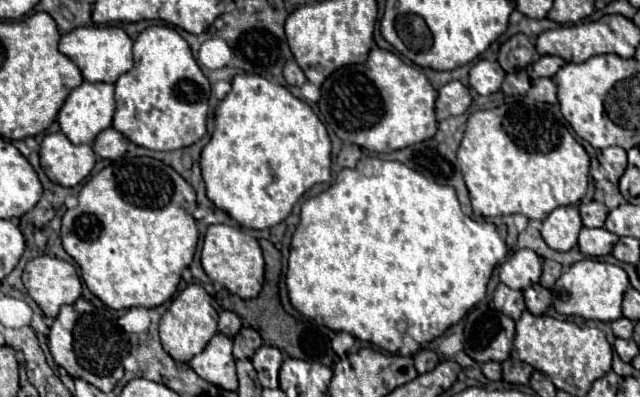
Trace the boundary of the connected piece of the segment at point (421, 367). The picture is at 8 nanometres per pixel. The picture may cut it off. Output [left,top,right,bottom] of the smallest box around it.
[413,350,439,374]

